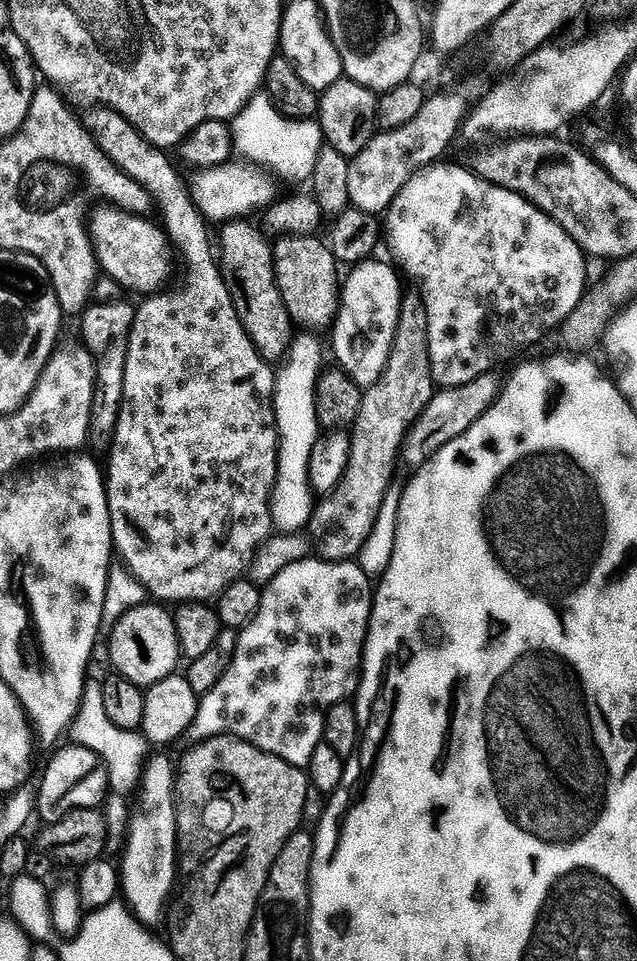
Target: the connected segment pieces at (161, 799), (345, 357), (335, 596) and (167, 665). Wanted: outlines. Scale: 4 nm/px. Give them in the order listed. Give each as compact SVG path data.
M149 763L146 774L156 780L141 789L140 809L132 816L128 850L124 854L124 866L122 864L122 896L133 915L142 924L152 926L159 916L161 919L165 915L166 903L178 878L178 845L173 769Z
M380 258L366 260L349 272L352 273L342 284L340 310L330 335L336 351L335 363L363 390L378 382L386 370L400 321L402 295L397 269L391 263L383 264Z
M307 558L286 566L276 577L263 585L260 593L260 605L249 624L239 629L236 642L236 653L222 674L222 682L214 686L205 696L200 697L198 714L190 726L187 739L192 742L210 740L215 736L236 736L239 740L248 740L256 748L266 750L278 758L282 758L295 768L307 769L308 763L314 758L314 750L324 738L324 716L335 704L343 704L357 695L362 669L364 667L364 645L368 642L368 624L372 621L374 603L374 584L356 562L329 562L319 558Z
M156 602L140 604L110 629L108 656L119 675L141 686L162 682L162 678L173 675L182 661L180 643L176 633L176 622L171 611Z

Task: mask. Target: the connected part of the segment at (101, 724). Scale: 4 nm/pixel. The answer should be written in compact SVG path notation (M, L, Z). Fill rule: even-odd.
M98 678L92 679L85 681L80 708L68 730L69 737L72 736L71 741L75 745L86 747L101 758L104 768L106 766L108 770L110 784L118 793L128 796L134 791L134 794L139 787L140 774L142 778L146 766L147 741L137 731L122 730L110 722L103 705L103 681Z

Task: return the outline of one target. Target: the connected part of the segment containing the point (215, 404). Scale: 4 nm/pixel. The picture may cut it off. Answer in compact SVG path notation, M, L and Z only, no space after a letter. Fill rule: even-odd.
M96 106L96 109L92 112L92 121L87 121L86 127L89 132L91 132L92 137L96 140L96 145L99 146L104 153L109 156L112 161L114 161L121 170L126 173L130 178L134 178L134 182L138 182L143 186L153 199L162 207L164 207L164 220L163 223L166 225L166 231L168 234L169 241L177 253L180 252L184 255L185 260L188 262L188 272L192 277L188 280L188 286L181 290L181 292L172 292L169 296L164 296L165 294L152 294L147 297L148 300L144 305L139 305L136 308L136 317L132 323L132 333L128 339L128 353L126 354L126 374L124 375L124 397L120 403L120 417L116 423L116 435L110 445L110 453L112 452L112 458L108 462L108 468L106 464L106 487L108 489L108 513L112 519L112 542L115 551L120 554L123 563L126 565L128 571L132 573L133 576L139 580L147 591L151 593L157 601L168 602L164 600L176 600L175 602L212 602L219 597L220 593L232 583L233 579L241 575L240 572L244 568L244 563L246 565L249 563L250 557L253 555L254 550L259 549L262 544L269 537L273 535L274 525L272 522L272 488L276 485L276 475L278 474L278 458L280 457L280 435L276 429L276 378L277 373L274 371L273 365L269 364L268 361L263 360L258 354L258 350L254 346L252 339L246 334L246 330L242 326L242 322L238 318L236 313L236 307L234 302L230 298L230 290L226 286L223 276L220 275L220 266L217 257L214 255L214 244L208 241L208 228L209 225L206 223L204 216L201 215L199 209L196 208L194 201L192 200L191 193L189 189L180 182L179 176L176 174L175 168L172 166L171 162L168 161L169 153L167 151L161 150L150 143L145 136L139 132L133 124L126 122L126 118L122 118L118 115L112 107L109 106Z

